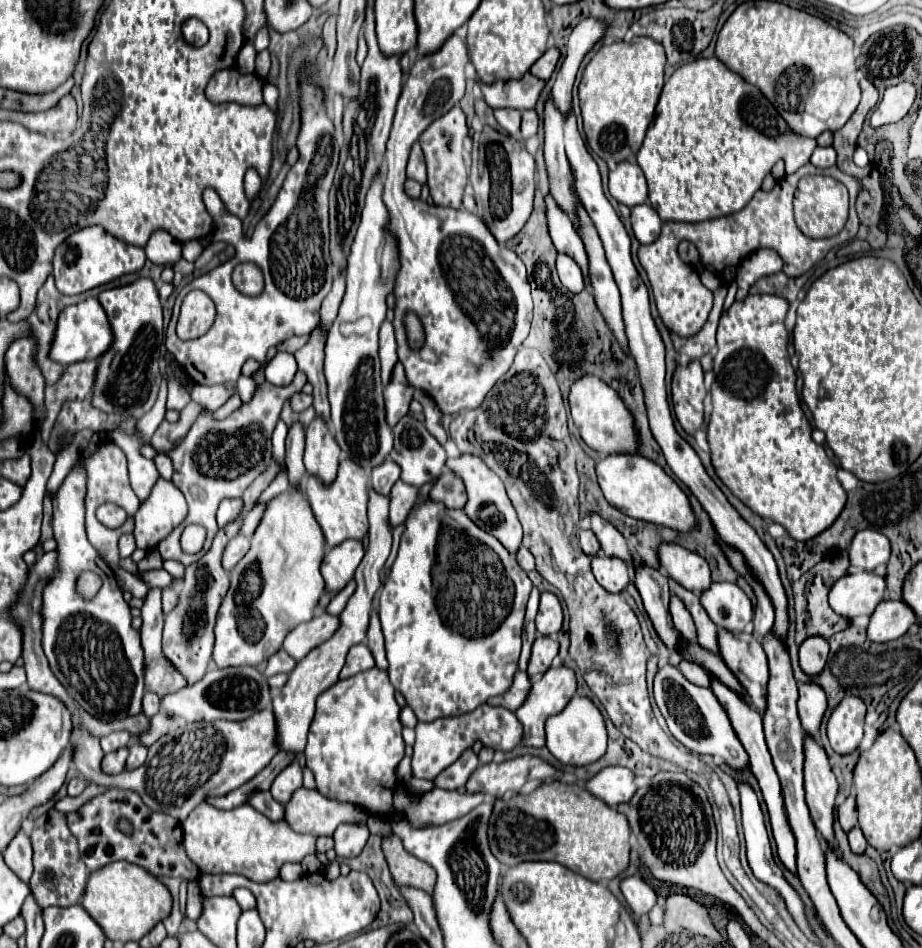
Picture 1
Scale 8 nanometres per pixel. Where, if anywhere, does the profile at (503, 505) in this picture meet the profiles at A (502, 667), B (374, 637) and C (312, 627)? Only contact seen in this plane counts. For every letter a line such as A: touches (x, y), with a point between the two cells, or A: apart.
A: touches (487, 532)
B: apart
C: apart

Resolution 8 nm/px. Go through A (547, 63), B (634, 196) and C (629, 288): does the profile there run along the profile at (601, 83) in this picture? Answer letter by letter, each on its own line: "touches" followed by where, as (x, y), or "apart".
A: apart
B: touches (622, 161)
C: touches (587, 145)

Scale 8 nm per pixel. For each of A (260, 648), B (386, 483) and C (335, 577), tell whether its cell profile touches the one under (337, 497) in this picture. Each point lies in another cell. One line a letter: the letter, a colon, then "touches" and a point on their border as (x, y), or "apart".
A: touches (315, 518)
B: touches (370, 480)
C: touches (343, 541)

